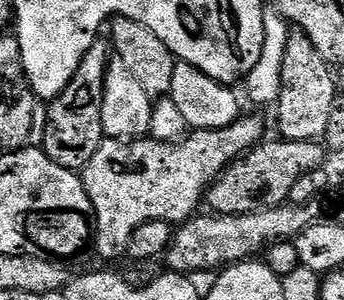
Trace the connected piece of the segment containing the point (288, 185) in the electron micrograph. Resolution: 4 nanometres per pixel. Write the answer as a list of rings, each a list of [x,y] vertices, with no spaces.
[[[265,140],[254,149],[249,149],[240,160],[233,161],[212,185],[208,187],[206,205],[213,214],[234,217],[238,213],[257,213],[263,209],[273,209],[288,201],[294,183],[310,171],[325,164],[326,149],[320,141],[276,141]]]

